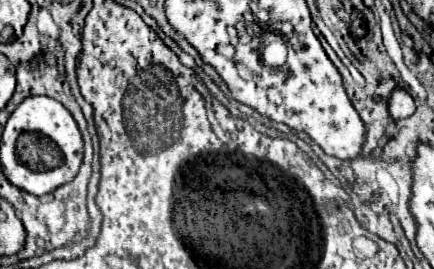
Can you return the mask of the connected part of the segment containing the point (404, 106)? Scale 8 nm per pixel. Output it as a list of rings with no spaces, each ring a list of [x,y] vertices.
[[[394,88],[390,92],[390,100],[388,100],[388,114],[392,120],[402,120],[408,118],[416,112],[416,104],[412,100],[412,96],[402,90],[402,88]]]

